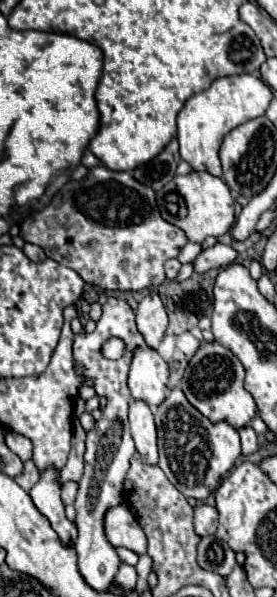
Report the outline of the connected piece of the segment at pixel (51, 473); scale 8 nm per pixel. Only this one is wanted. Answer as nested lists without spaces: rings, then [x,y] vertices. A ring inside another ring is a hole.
[[[56,467],[44,469],[40,473],[38,483],[28,491],[28,495],[30,495],[32,503],[34,503],[34,507],[50,521],[52,529],[58,533],[62,543],[74,545],[76,525],[66,519],[64,503],[60,499],[62,481],[58,479],[58,473],[60,473],[60,469],[56,469]]]

